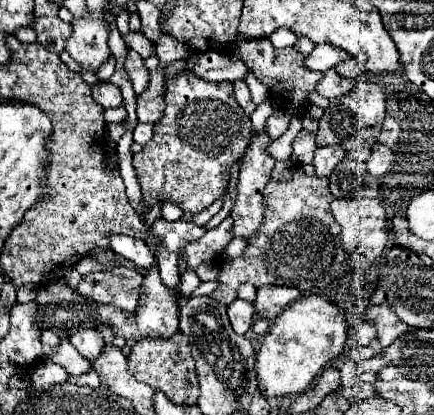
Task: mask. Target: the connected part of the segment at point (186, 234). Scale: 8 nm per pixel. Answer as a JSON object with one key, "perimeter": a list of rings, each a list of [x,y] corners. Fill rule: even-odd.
{"perimeter":[[[158,219],[152,225],[152,235],[154,235],[154,247],[156,247],[156,263],[160,269],[162,283],[172,289],[178,297],[180,307],[184,305],[186,297],[180,291],[180,273],[178,273],[178,259],[180,251],[192,243],[198,241],[206,233],[204,227],[196,227],[190,221],[164,221]]]}

